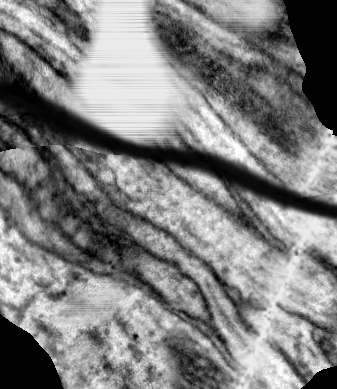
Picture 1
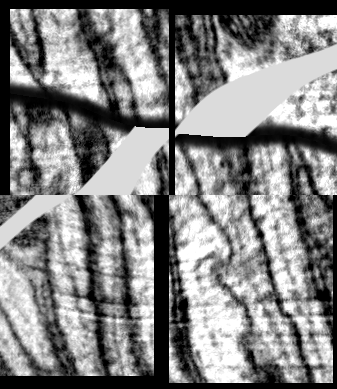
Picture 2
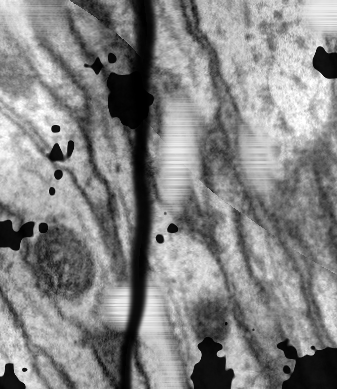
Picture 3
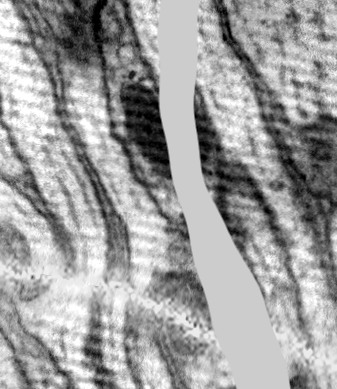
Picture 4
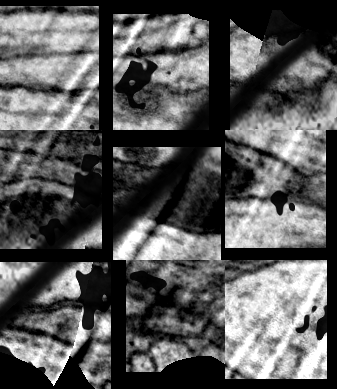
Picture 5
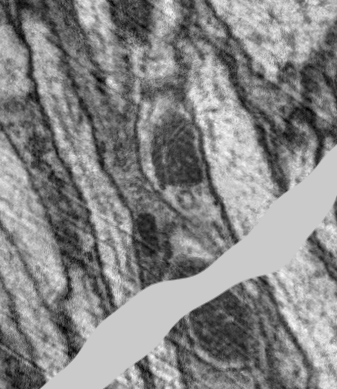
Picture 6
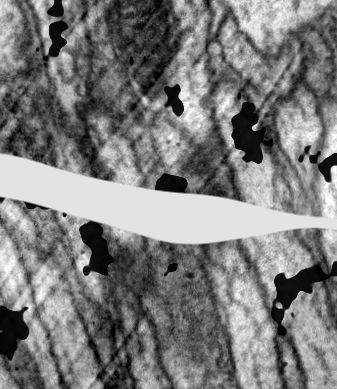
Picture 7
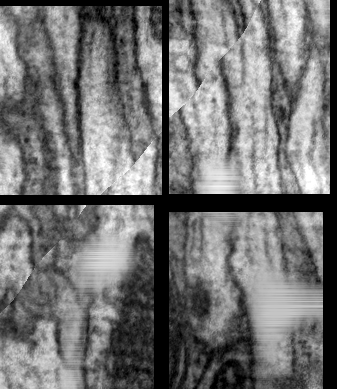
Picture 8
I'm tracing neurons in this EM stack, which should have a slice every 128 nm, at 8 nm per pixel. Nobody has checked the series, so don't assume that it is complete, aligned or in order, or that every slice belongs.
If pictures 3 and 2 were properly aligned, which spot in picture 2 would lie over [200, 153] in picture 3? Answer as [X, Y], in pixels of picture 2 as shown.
[257, 172]

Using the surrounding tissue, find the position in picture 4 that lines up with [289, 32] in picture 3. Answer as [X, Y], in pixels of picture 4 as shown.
[326, 38]

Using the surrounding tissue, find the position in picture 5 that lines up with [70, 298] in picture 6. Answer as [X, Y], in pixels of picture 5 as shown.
[75, 113]

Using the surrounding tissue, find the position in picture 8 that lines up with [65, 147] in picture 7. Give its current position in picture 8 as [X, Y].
[260, 250]

